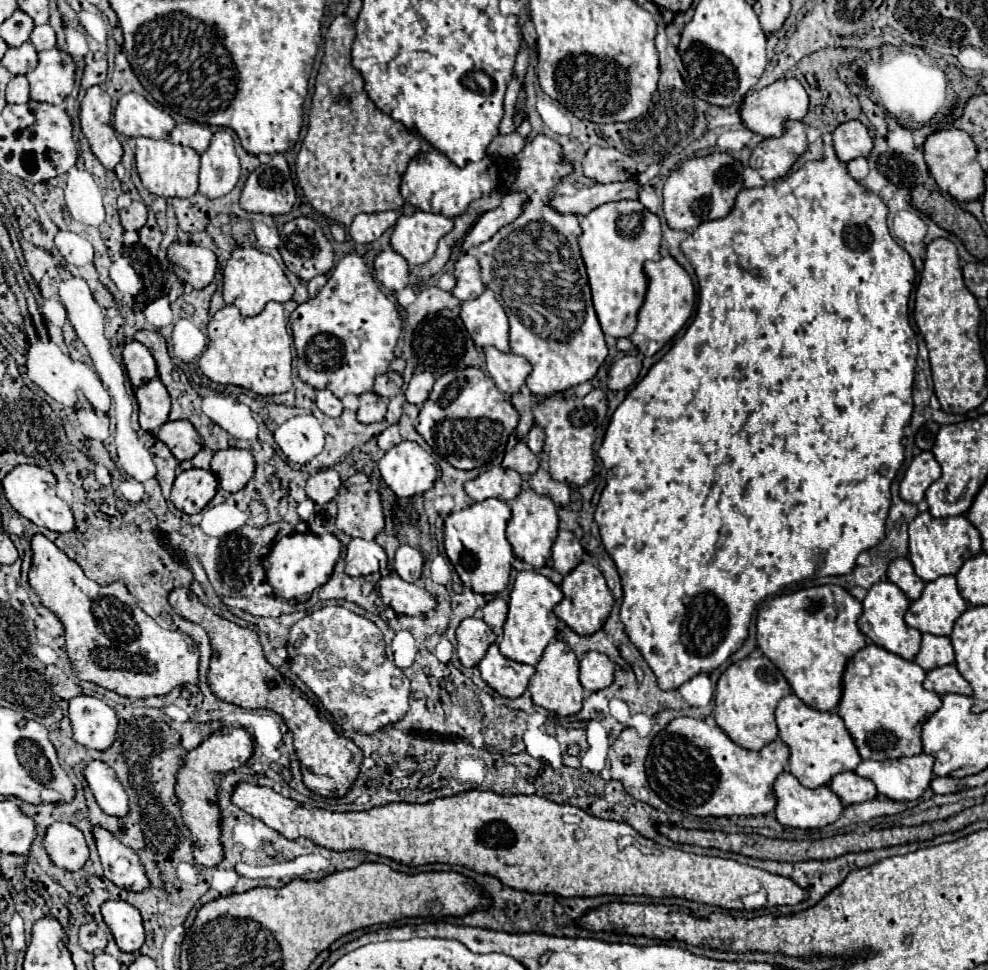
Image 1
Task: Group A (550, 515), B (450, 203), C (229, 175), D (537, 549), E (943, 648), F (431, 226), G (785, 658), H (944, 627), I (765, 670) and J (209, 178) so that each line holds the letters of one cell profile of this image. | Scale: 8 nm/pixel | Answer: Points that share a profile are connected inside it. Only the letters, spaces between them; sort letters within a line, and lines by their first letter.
A D
B
C J
E
F
G
H
I

